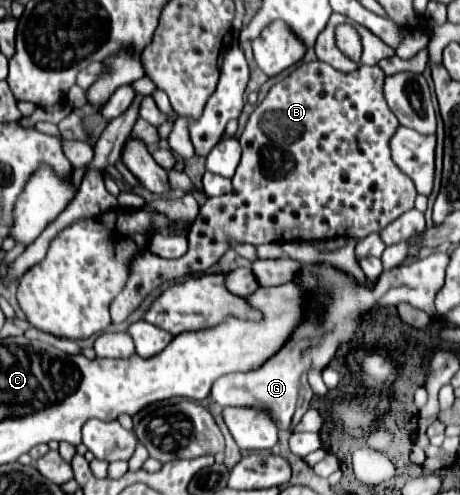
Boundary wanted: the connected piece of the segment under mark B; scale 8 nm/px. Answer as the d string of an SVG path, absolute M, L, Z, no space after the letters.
M317 59L299 65L289 77L275 83L267 97L249 115L239 137L243 155L233 175L233 193L209 197L205 205L201 205L191 233L187 235L189 251L183 257L163 259L145 249L131 259L125 289L121 289L111 303L113 323L127 319L141 299L163 281L207 271L229 249L229 237L251 245L273 241L327 241L337 235L363 239L409 211L417 191L413 181L391 159L389 137L397 131L399 121L383 99L383 79L385 73L377 65L361 65L357 71L343 73Z

